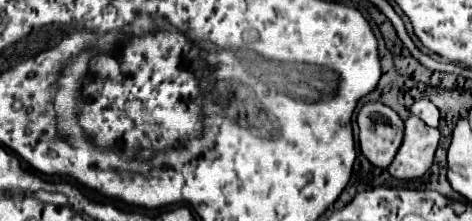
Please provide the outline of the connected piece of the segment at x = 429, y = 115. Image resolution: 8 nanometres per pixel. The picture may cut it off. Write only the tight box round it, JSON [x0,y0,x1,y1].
[410,97,438,127]

